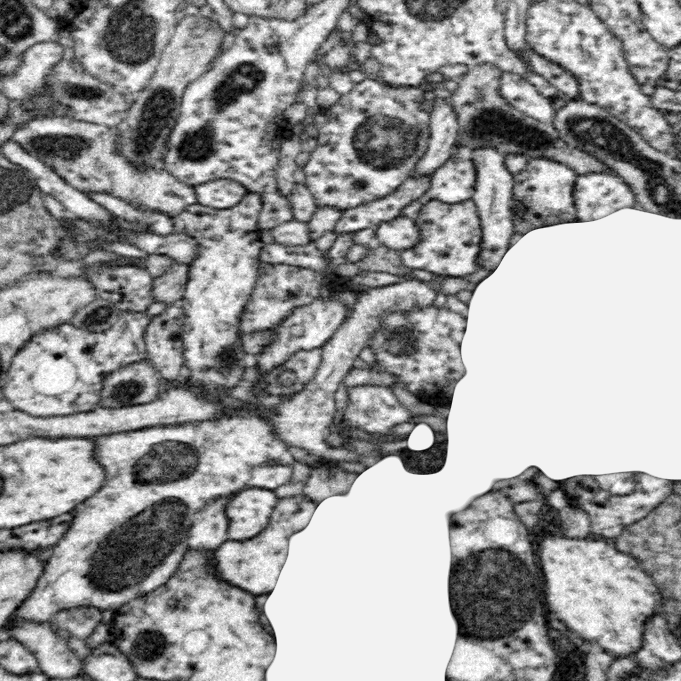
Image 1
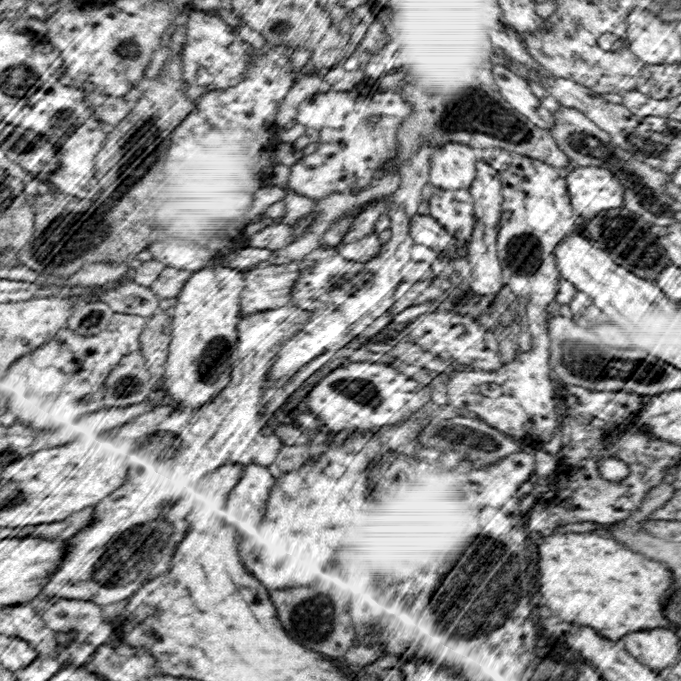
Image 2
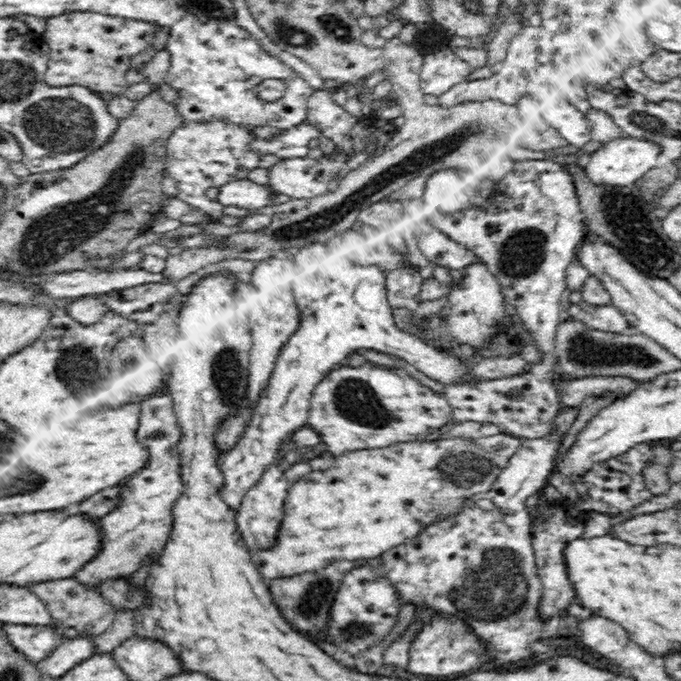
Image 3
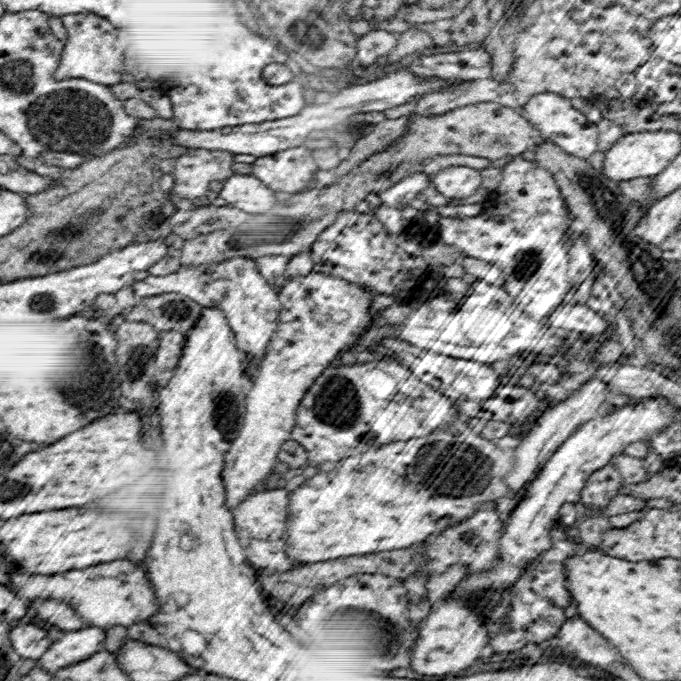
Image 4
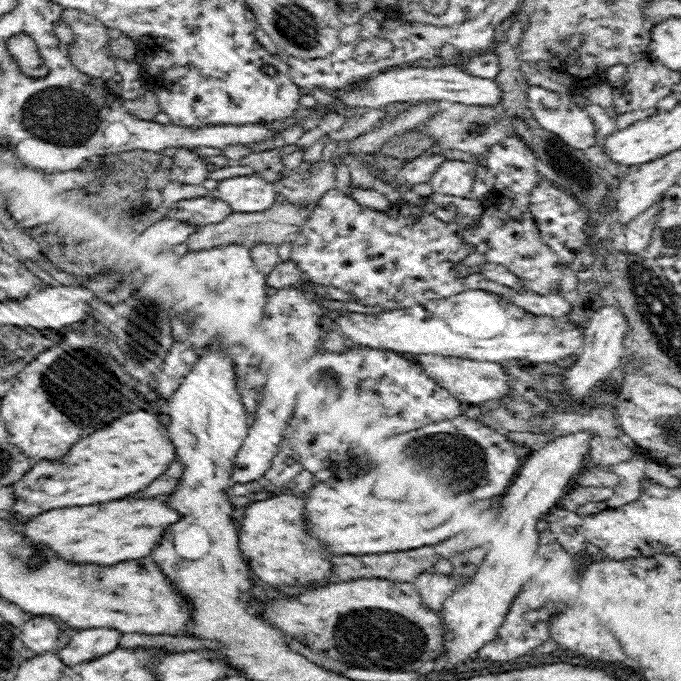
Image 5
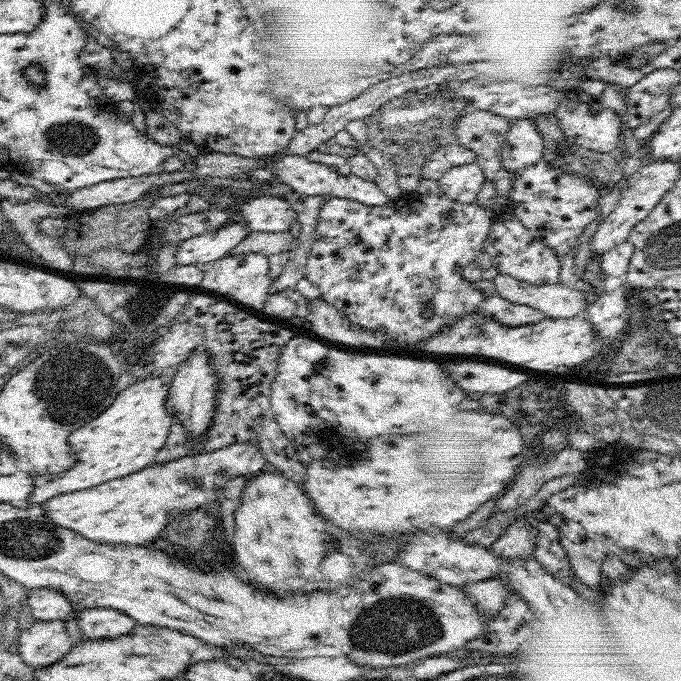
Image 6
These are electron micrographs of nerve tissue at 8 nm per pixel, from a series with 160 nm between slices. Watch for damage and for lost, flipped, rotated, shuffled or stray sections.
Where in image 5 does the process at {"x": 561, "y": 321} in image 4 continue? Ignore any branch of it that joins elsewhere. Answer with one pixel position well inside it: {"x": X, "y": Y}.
{"x": 553, "y": 306}

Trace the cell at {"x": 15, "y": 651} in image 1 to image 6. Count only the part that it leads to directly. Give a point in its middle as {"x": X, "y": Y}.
{"x": 46, "y": 604}

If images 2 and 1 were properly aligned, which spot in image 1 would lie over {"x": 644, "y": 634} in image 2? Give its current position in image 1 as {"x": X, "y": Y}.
{"x": 659, "y": 656}

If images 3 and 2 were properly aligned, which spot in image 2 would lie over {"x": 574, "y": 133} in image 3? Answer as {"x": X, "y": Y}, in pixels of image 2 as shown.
{"x": 559, "y": 141}

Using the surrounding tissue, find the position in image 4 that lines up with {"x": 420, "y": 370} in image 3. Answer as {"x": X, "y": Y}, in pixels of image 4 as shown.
{"x": 417, "y": 373}

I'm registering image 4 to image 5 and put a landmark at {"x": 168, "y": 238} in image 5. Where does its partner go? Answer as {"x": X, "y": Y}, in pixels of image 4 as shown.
{"x": 175, "y": 241}

